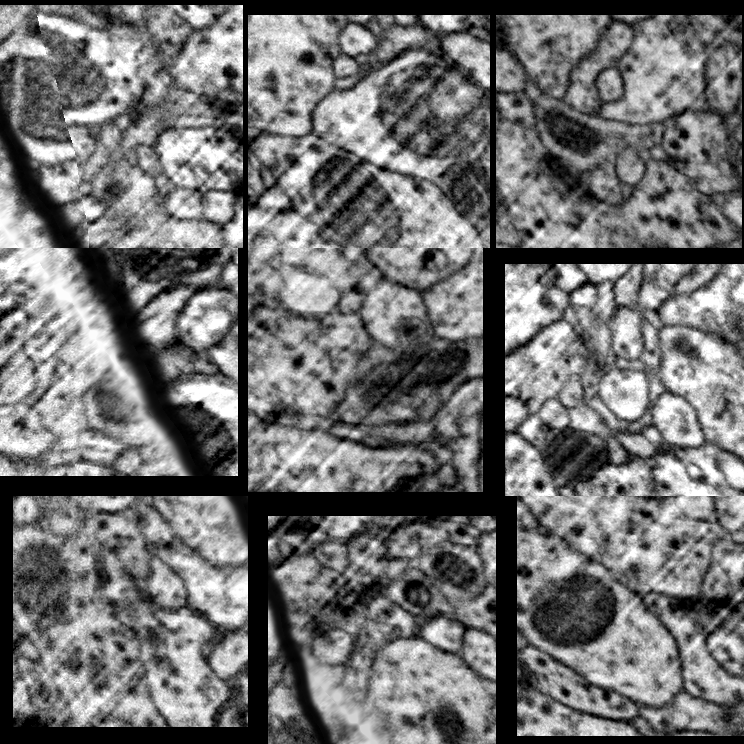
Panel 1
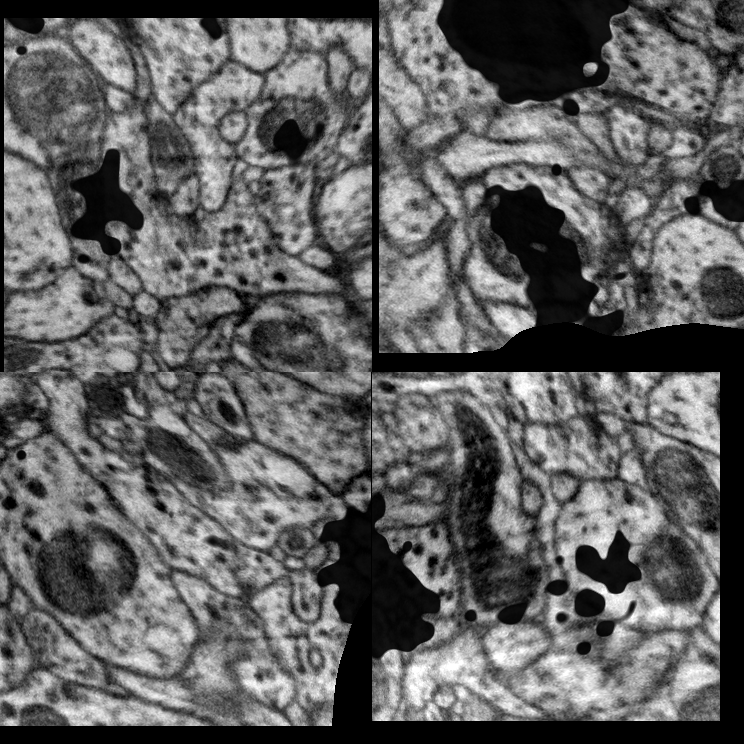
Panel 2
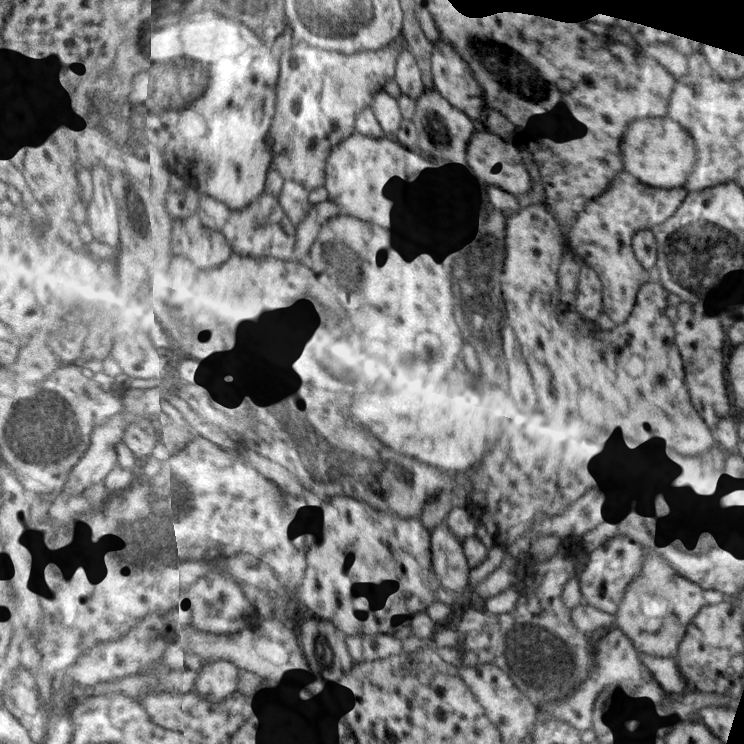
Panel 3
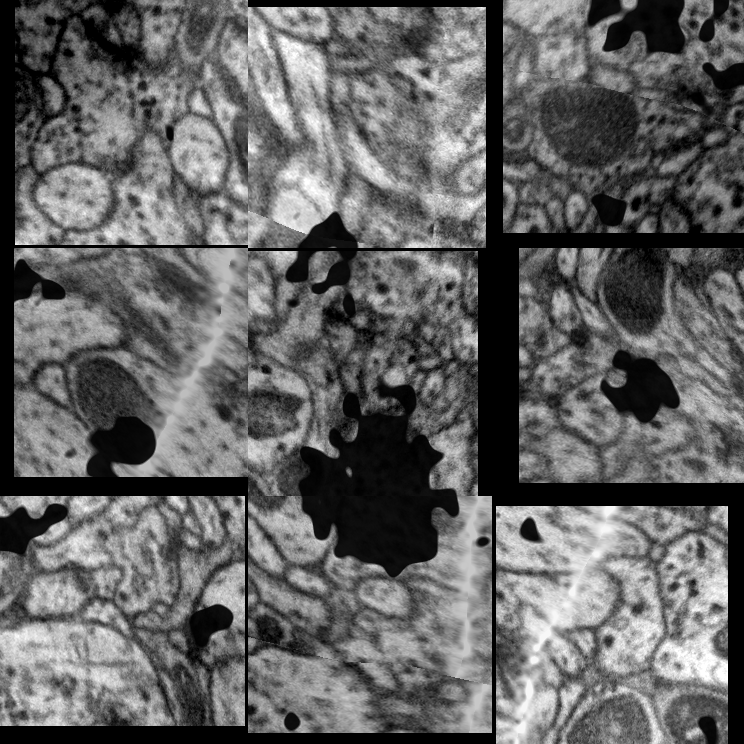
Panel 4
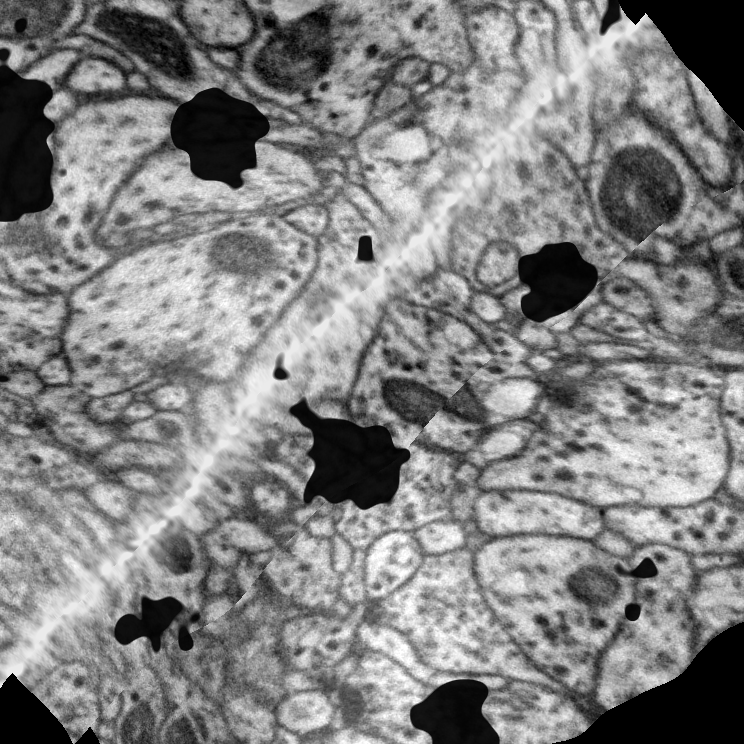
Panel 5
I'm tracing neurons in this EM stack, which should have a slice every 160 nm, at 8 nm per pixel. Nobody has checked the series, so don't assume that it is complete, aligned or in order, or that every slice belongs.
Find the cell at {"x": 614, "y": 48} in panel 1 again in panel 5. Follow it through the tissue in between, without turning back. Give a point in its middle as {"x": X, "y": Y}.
{"x": 334, "y": 36}

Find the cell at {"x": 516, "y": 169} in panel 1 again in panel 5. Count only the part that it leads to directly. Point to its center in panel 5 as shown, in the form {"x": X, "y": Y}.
{"x": 402, "y": 155}

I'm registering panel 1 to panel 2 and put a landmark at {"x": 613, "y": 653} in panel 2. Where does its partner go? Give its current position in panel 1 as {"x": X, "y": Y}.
{"x": 282, "y": 336}

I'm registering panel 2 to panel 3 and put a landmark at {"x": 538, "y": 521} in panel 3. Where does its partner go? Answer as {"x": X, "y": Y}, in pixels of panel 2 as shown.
{"x": 145, "y": 371}

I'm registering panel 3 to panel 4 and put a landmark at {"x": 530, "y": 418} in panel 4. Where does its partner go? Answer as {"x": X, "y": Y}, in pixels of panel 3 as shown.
{"x": 174, "y": 319}

